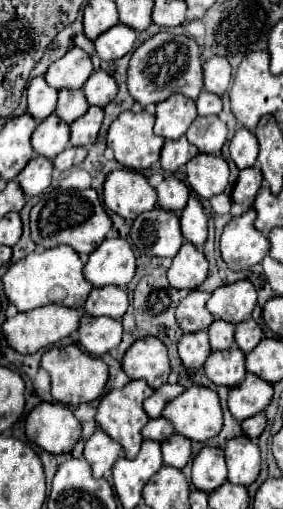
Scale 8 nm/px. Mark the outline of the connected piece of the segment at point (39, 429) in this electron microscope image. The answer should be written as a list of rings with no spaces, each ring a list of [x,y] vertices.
[[[40,402],[24,418],[24,432],[32,444],[44,448],[46,452],[64,454],[78,442],[82,426],[66,406]]]

